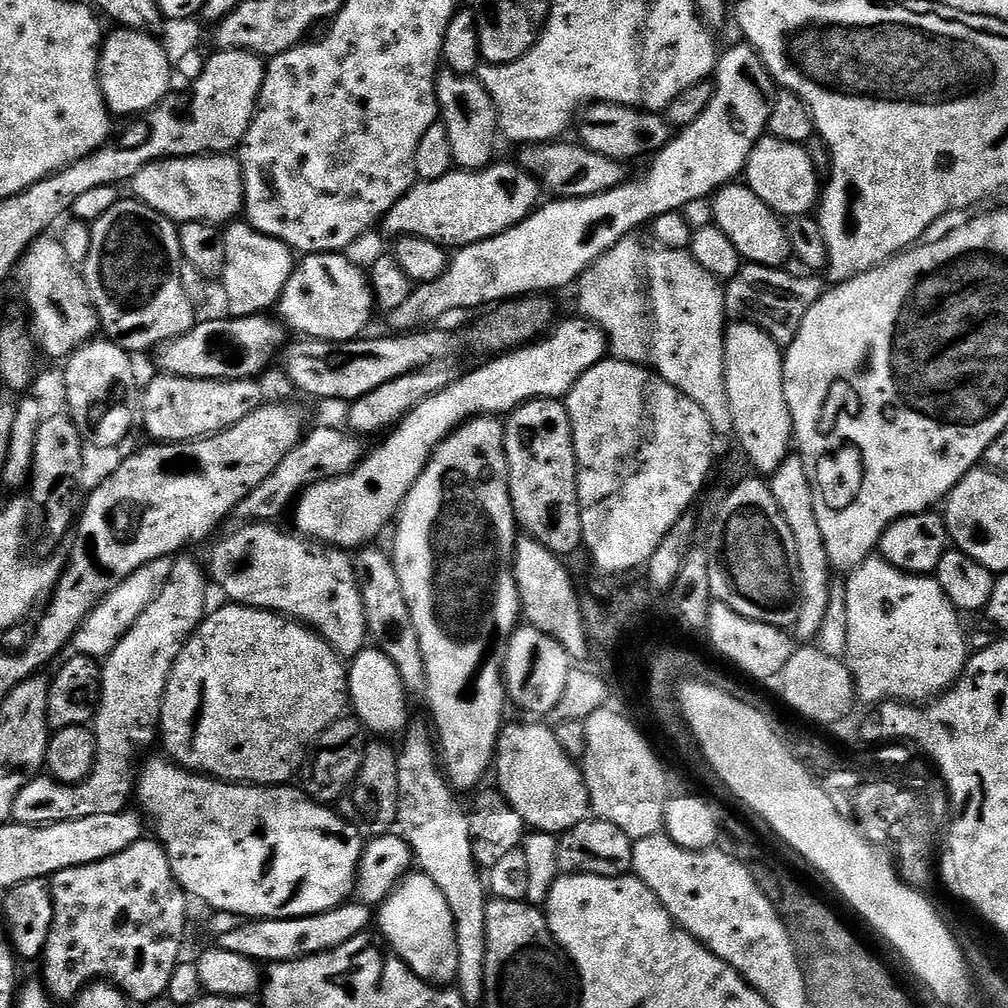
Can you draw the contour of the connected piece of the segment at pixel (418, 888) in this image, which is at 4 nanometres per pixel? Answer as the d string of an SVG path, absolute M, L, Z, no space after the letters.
M421 872L406 875L389 898L381 904L378 910L378 928L388 944L389 951L408 950L408 958L414 964L410 971L415 975L424 972L452 973L454 960L448 954L457 948L454 916L440 892L440 888Z

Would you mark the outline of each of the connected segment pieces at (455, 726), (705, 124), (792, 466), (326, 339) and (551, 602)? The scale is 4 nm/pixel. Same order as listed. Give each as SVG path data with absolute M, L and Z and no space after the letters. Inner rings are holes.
M478 416L456 429L452 435L438 445L424 473L408 491L408 499L398 513L400 529L396 532L396 541L390 549L393 566L396 567L401 582L402 593L409 607L412 628L416 639L421 644L422 658L425 660L428 691L426 700L432 706L432 716L436 722L435 735L440 735L438 748L442 753L442 764L446 769L447 779L457 793L468 792L484 776L484 771L491 769L496 754L496 742L500 739L502 725L505 723L504 704L506 689L504 672L478 668L478 654L474 646L456 646L446 640L446 636L436 628L430 616L430 574L432 574L432 556L428 546L430 522L434 522L440 504L440 482L446 470L458 470L468 478L470 486L474 478L486 476L494 466L500 466L502 472L508 472L508 451L504 449L505 425L494 416Z
M731 47L727 51L726 58L721 57L717 61L717 67L714 74L715 80L718 78L716 82L716 90L712 98L709 100L706 108L701 112L700 115L697 116L696 120L693 122L692 125L686 127L681 132L681 134L679 131L679 133L673 135L671 142L669 142L667 146L663 148L663 150L655 153L651 157L651 160L649 161L649 163L651 163L650 169L642 173L640 176L636 178L635 176L631 177L630 179L624 181L617 187L614 187L606 192L600 192L596 196L553 199L556 201L548 205L547 203L545 203L544 205L541 205L540 207L536 208L533 214L526 217L526 219L517 222L517 224L513 226L513 228L506 229L504 233L500 233L496 237L486 238L484 241L480 241L477 244L467 245L465 246L465 248L459 249L459 251L457 251L455 255L453 255L451 259L449 259L448 269L444 271L444 273L442 274L442 278L438 278L432 284L421 284L419 286L413 287L406 300L402 302L402 304L398 306L397 309L394 309L390 312L390 318L392 318L392 324L394 327L396 327L396 330L416 330L419 329L421 326L431 325L428 324L431 322L431 320L436 320L439 318L439 316L446 315L447 312L456 312L459 310L459 308L481 307L480 309L483 309L485 306L495 306L499 304L501 300L511 300L513 298L519 298L525 295L533 295L534 293L542 294L550 290L562 288L570 283L572 283L573 285L579 279L580 275L590 267L590 265L596 264L597 261L599 261L601 257L606 255L606 253L608 253L610 249L613 249L618 242L627 239L633 233L631 232L632 230L646 223L646 225L649 225L650 223L653 223L658 217L666 215L667 213L681 211L682 209L685 209L684 206L694 203L695 200L700 200L708 195L708 197L711 197L721 188L727 187L728 184L733 183L739 177L737 175L739 173L741 175L747 169L749 156L753 152L753 148L757 144L757 142L761 139L763 135L765 135L765 132L767 131L768 127L768 120L771 116L770 102L768 102L767 104L762 104L762 108L760 108L760 110L754 110L754 108L756 108L756 104L754 104L754 102L756 102L756 100L760 98L760 94L764 92L762 88L767 85L766 81L771 79L771 76L768 73L768 69L766 68L765 70L760 70L761 66L758 66L759 62L738 62L738 60L740 60L740 58L738 58L738 56L740 56L740 52L742 52L742 50L736 50L735 48ZM598 226L600 226L598 233L595 234L594 240L590 240L589 236L592 230Z
M789 454L778 466L776 472L771 473L772 488L770 495L780 511L780 518L786 526L790 526L790 538L794 542L794 554L796 555L796 575L798 577L798 607L796 609L796 623L794 632L797 637L801 636L801 641L808 642L811 636L816 636L820 632L820 627L824 624L824 619L828 616L828 603L832 600L832 588L828 585L828 572L830 565L826 554L826 542L822 538L822 529L818 526L818 518L814 514L814 494L810 486L810 478L804 469L802 458L798 454Z
M333 253L332 262L321 262L319 255L311 255L308 262L299 261L291 274L284 293L284 305L296 312L292 326L300 336L327 344L341 344L360 338L376 310L369 279L343 253Z
M529 536L519 537L513 556L516 593L525 621L533 628L557 640L569 652L570 640L585 640L586 618L574 582L559 557Z

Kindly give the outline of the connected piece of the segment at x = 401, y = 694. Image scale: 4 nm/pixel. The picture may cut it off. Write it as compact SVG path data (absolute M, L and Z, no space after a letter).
M365 647L359 655L353 657L349 665L348 690L351 707L359 720L372 732L373 735L390 738L392 734L403 735L410 724L408 718L408 691L388 654L379 647Z

